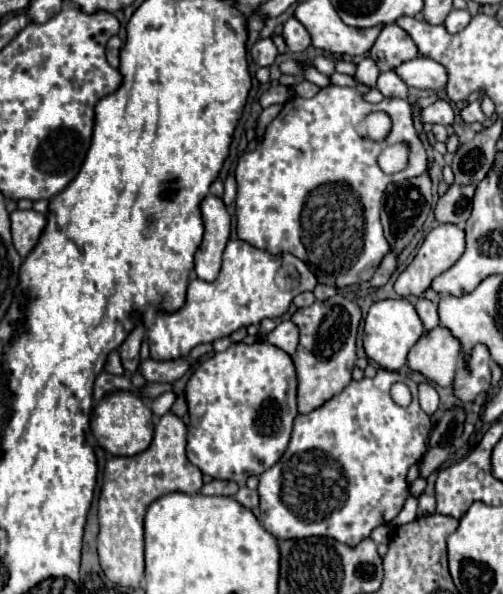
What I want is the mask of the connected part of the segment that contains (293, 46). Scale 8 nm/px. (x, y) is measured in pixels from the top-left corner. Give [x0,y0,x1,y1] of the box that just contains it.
[282,18,310,52]

